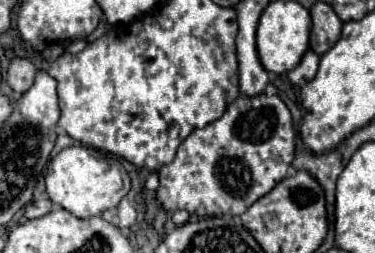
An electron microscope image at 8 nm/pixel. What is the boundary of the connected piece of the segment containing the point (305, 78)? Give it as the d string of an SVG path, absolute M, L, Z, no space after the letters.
M306 51L306 55L302 57L302 61L288 73L288 79L294 85L308 83L316 75L316 71L318 71L318 61L320 61L320 57L314 51Z

